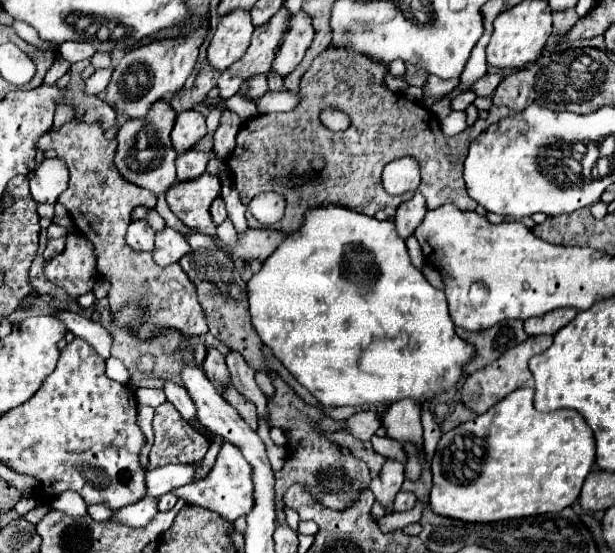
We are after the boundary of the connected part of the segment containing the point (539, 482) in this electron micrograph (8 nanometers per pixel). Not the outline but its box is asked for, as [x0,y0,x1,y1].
[430,385,596,521]

